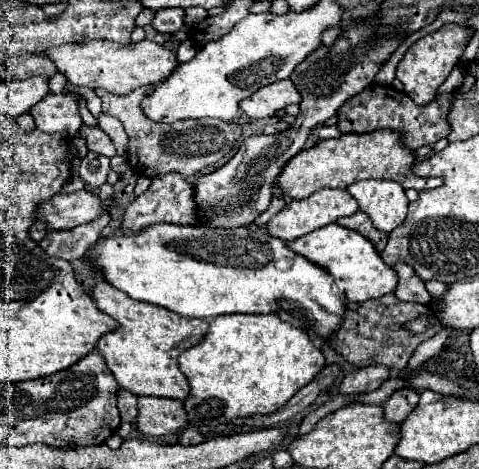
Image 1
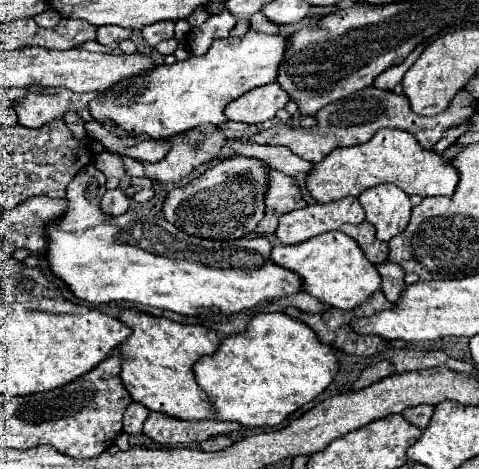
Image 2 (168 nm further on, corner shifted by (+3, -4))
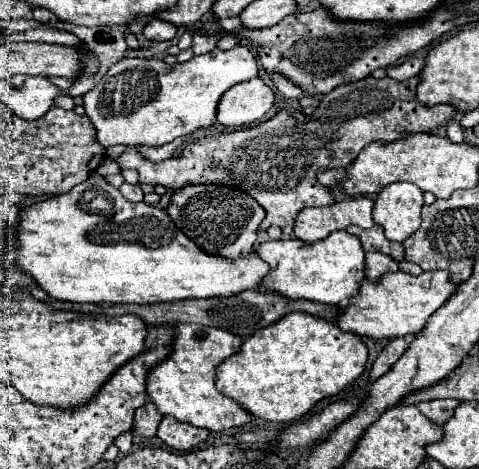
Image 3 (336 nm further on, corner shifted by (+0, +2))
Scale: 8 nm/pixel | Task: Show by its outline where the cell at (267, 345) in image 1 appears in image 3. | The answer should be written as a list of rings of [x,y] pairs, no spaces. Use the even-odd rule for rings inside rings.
[[[294,311],[284,315],[276,323],[258,329],[252,337],[248,337],[240,345],[240,351],[236,351],[220,365],[216,365],[216,389],[226,397],[234,399],[242,409],[246,409],[254,417],[260,417],[264,421],[288,423],[292,419],[300,419],[320,399],[340,393],[348,383],[360,377],[366,359],[368,359],[368,349],[358,335],[340,331],[336,323],[330,323],[322,317]]]

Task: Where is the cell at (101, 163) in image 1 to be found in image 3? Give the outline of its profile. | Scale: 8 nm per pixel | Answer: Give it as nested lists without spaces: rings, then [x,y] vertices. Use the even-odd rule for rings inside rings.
[[[90,173],[90,177],[78,185],[74,185],[68,193],[64,195],[56,195],[54,199],[44,199],[40,203],[34,203],[32,207],[28,207],[22,215],[20,215],[20,225],[16,225],[16,241],[12,241],[10,251],[4,255],[4,263],[8,261],[18,261],[18,265],[30,273],[38,285],[54,299],[60,301],[72,301],[72,303],[100,303],[100,301],[110,301],[110,303],[162,303],[162,301],[184,301],[184,299],[208,299],[208,297],[232,297],[236,293],[242,293],[246,289],[254,289],[262,283],[262,279],[268,275],[270,265],[264,263],[256,251],[248,253],[246,257],[238,257],[238,259],[228,259],[228,257],[220,257],[220,255],[210,255],[206,251],[202,251],[196,243],[192,243],[192,239],[188,239],[176,225],[174,221],[158,207],[148,205],[148,203],[130,203],[126,201],[118,189],[114,189],[104,175]]]

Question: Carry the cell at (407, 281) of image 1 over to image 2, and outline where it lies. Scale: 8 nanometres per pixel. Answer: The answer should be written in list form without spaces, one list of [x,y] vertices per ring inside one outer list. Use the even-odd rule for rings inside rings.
[[[389,261],[379,263],[379,265],[377,265],[377,271],[379,271],[381,279],[383,279],[383,281],[381,281],[381,291],[383,291],[383,295],[387,297],[387,301],[395,303],[395,301],[401,297],[401,291],[403,291],[403,287],[405,287],[405,281],[403,281],[405,271],[403,271],[397,263],[389,263]]]

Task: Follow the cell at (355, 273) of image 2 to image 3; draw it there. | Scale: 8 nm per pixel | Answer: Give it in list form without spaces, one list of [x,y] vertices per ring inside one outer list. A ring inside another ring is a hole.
[[[334,231],[328,239],[316,243],[298,243],[298,239],[264,241],[258,247],[258,255],[270,265],[270,275],[260,283],[260,289],[276,289],[288,299],[346,303],[348,297],[358,295],[360,283],[366,279],[362,243],[348,231]]]

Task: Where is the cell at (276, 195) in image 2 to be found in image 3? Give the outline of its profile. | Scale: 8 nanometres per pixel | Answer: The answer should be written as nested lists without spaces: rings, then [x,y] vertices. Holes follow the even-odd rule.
[[[366,77],[356,83],[340,85],[306,117],[300,111],[278,111],[270,121],[232,133],[200,137],[182,149],[182,157],[162,163],[144,159],[138,151],[124,151],[116,161],[120,169],[136,169],[140,183],[180,189],[188,183],[226,183],[250,193],[266,211],[260,229],[276,225],[284,235],[292,235],[294,217],[304,207],[326,207],[334,203],[328,187],[316,181],[316,171],[326,167],[346,167],[360,149],[372,141],[394,141],[402,133],[428,133],[448,125],[456,117],[454,105],[420,105],[416,99],[416,77],[398,83],[390,77]]]

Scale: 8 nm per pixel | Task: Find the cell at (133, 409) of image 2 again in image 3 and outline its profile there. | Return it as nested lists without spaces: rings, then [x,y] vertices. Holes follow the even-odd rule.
[[[150,401],[142,407],[136,409],[134,413],[134,427],[132,427],[132,435],[140,435],[140,437],[154,437],[158,423],[162,421],[162,415],[158,413],[156,405],[152,405]]]

